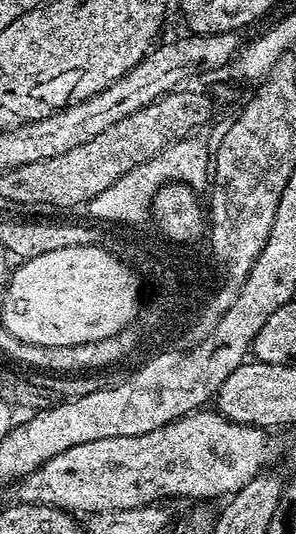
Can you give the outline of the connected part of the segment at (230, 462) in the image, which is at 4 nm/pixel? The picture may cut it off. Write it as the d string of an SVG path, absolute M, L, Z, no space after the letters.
M199 410L189 412L186 416L179 417L178 420L171 421L170 424L163 425L162 428L152 430L148 434L139 436L125 436L124 438L100 438L96 442L84 442L80 446L72 446L64 450L64 454L56 454L48 462L40 465L35 472L29 472L27 476L17 481L17 499L24 504L47 504L53 508L65 508L71 514L93 514L96 512L107 512L108 510L128 510L129 508L142 508L145 504L162 502L165 496L191 496L194 502L214 502L217 496L221 498L229 497L231 494L240 491L252 478L256 478L267 467L270 460L270 440L267 429L257 428L253 424L237 424L228 418L224 418L217 410Z

